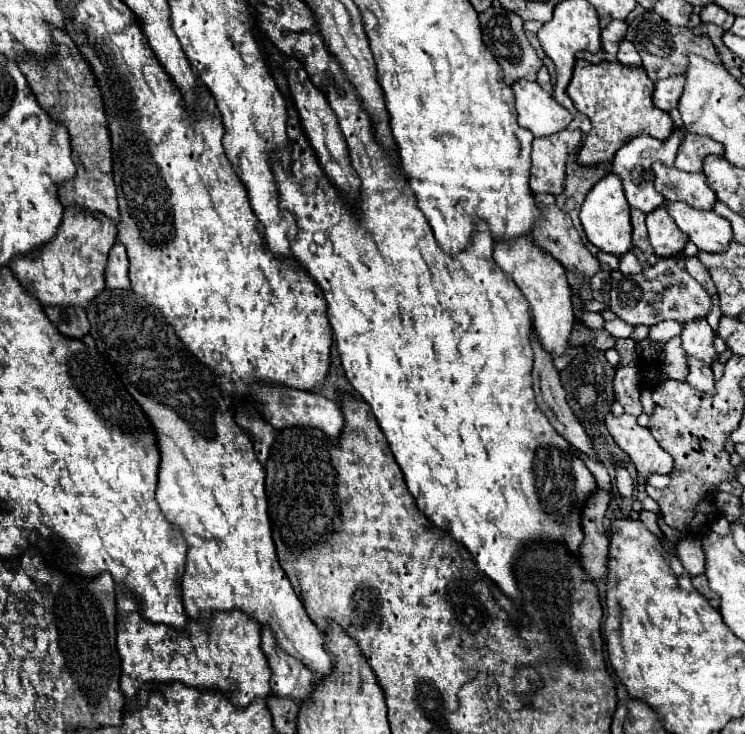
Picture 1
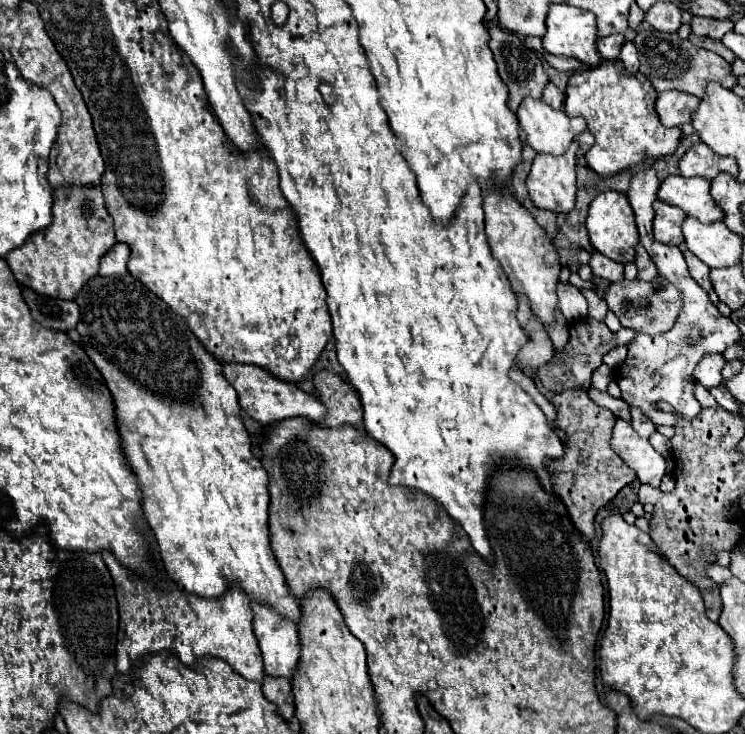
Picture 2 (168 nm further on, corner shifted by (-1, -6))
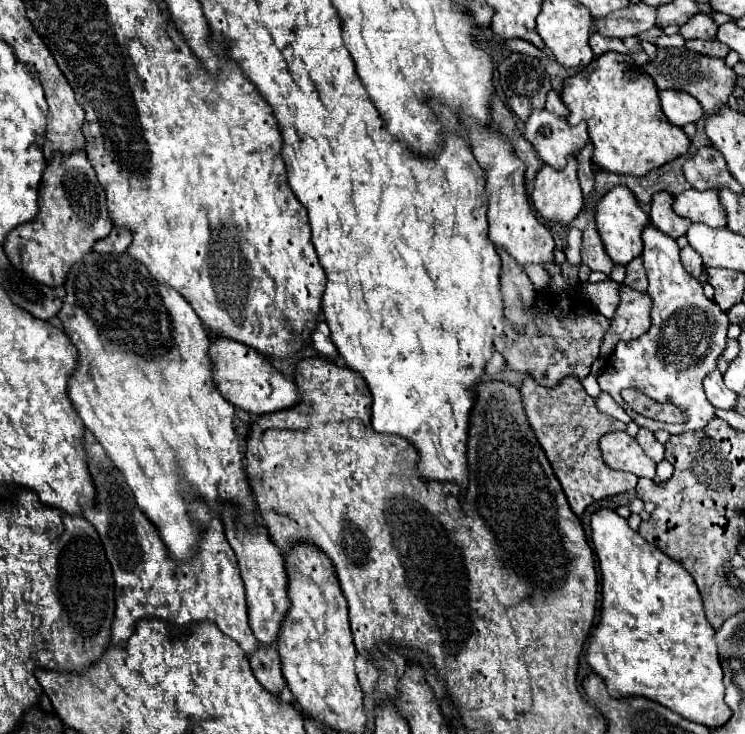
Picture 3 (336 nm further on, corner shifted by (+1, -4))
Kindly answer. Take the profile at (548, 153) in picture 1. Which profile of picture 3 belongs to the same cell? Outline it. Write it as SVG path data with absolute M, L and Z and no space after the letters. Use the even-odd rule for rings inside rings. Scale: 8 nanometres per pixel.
M569 158L569 164L565 166L565 170L557 172L549 166L543 166L533 182L533 192L531 192L531 200L533 206L537 208L537 212L545 218L545 220L553 220L561 226L569 226L571 220L581 212L583 208L583 192L579 186L579 178L577 178L577 160Z

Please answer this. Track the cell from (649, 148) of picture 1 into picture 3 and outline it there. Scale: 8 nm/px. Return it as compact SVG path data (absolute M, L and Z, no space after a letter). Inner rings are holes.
M647 226L643 232L645 250L641 254L643 266L647 272L649 288L647 294L653 300L651 308L651 328L645 336L639 336L630 342L621 341L615 352L607 358L607 366L599 376L599 386L603 392L625 408L633 422L641 428L667 430L669 434L695 432L705 428L709 420L715 418L715 408L703 392L703 378L717 368L717 358L727 344L727 314L711 302L699 284L679 262L679 246L671 236L665 236L655 226ZM623 388L637 388L657 402L671 402L687 412L687 424L663 424L651 418L645 418L633 412L621 398Z

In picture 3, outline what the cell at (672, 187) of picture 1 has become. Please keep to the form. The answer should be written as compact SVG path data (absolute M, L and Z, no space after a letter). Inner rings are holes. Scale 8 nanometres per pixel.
M693 188L685 190L675 196L673 210L675 214L689 218L691 222L701 222L709 228L721 228L727 224L725 210L721 208L719 194L715 190L705 192L697 192Z

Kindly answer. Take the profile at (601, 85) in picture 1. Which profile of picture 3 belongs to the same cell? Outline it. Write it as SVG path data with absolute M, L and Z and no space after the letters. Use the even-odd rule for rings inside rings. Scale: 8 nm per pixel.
M607 52L595 58L579 74L563 82L561 100L571 112L571 126L576 126L581 120L587 122L595 146L593 162L607 172L645 176L689 150L689 136L683 128L665 120L657 86L645 68L637 66L629 54Z

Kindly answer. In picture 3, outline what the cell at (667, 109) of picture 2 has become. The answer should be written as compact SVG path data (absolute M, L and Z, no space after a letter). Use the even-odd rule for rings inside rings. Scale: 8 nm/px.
M661 90L661 108L673 126L685 126L689 122L697 122L705 112L701 104L687 92L681 90Z

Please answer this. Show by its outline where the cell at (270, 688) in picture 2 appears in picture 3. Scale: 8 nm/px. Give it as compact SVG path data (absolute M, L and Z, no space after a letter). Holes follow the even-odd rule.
M257 644L255 652L249 656L251 668L255 678L261 682L263 688L267 688L269 692L279 694L285 680L281 674L281 660L279 660L279 652L277 648L261 648L261 644Z

